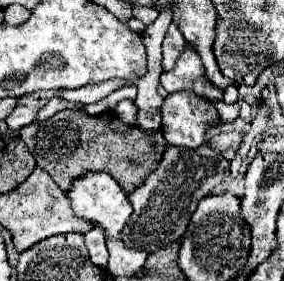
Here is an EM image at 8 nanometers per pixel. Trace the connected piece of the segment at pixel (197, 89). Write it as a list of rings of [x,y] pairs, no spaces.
[[[185,47],[183,55],[179,57],[177,65],[171,71],[163,71],[161,87],[167,93],[191,89],[193,93],[199,93],[207,99],[223,101],[223,91],[219,91],[217,87],[211,87],[211,83],[207,83],[203,63],[201,63],[199,55],[195,55],[195,51],[191,51],[191,47]]]

